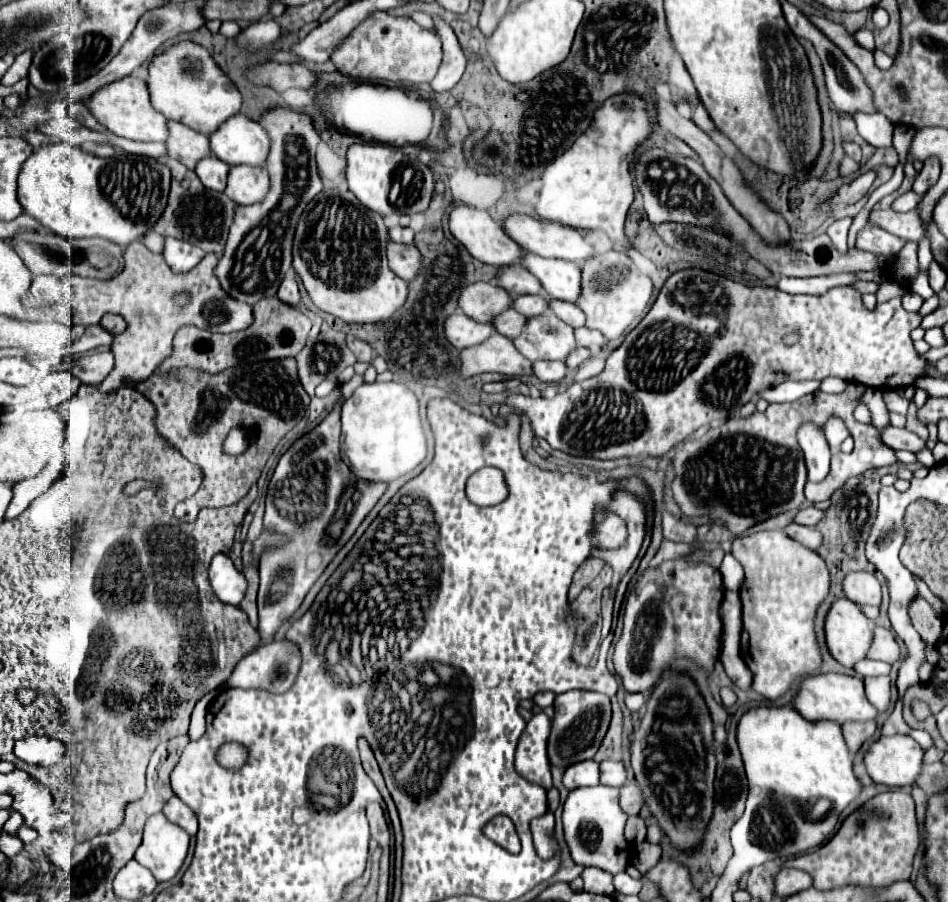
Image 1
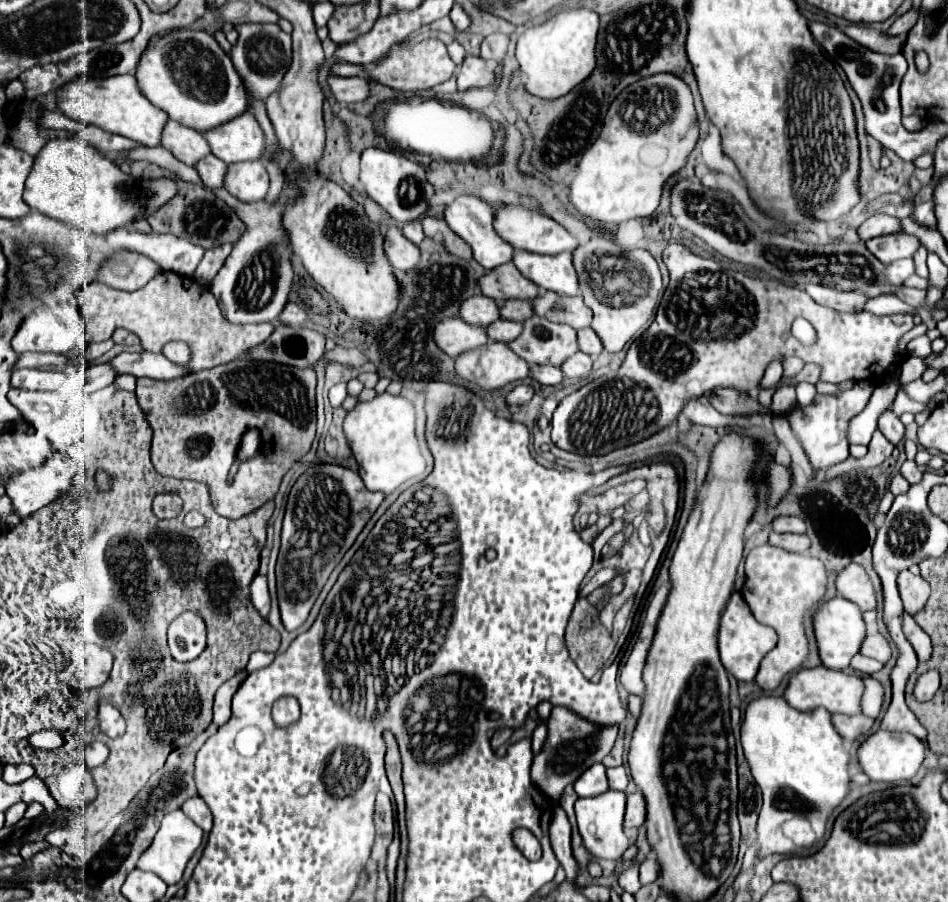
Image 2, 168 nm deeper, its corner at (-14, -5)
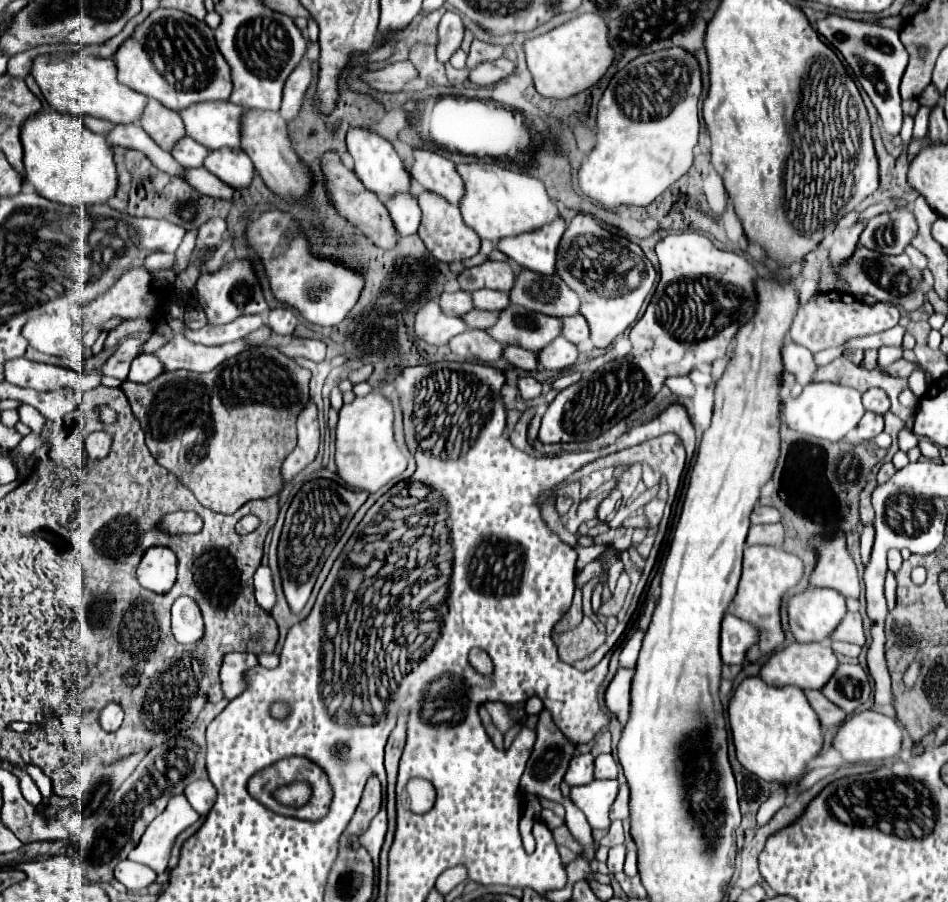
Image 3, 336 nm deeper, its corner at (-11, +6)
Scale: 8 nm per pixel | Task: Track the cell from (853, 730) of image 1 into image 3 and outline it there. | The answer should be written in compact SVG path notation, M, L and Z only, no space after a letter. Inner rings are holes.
M804 689L804 695L808 695L808 703L812 705L814 713L818 715L822 727L828 727L828 725L840 725L844 719L846 719L846 713L832 705L820 691L814 691L814 689Z

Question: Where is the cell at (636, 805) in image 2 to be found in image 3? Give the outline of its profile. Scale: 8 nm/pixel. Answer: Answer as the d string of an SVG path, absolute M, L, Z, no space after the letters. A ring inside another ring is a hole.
M620 785L618 797L616 797L616 801L612 803L612 809L610 809L610 819L612 821L628 819L628 785Z

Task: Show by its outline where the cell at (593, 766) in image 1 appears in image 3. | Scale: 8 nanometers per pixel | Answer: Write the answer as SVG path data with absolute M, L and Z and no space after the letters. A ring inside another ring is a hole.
M590 753L586 755L578 755L570 761L570 767L568 767L568 773L564 775L564 783L570 785L570 787L576 787L576 785L586 785L590 783L594 777L594 757Z

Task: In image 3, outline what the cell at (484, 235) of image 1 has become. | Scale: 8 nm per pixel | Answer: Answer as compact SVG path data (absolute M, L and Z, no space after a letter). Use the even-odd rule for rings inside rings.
M412 149L414 163L410 167L412 179L416 179L424 189L440 193L454 205L460 203L464 195L464 183L456 173L456 165L446 157L426 151L426 149Z

